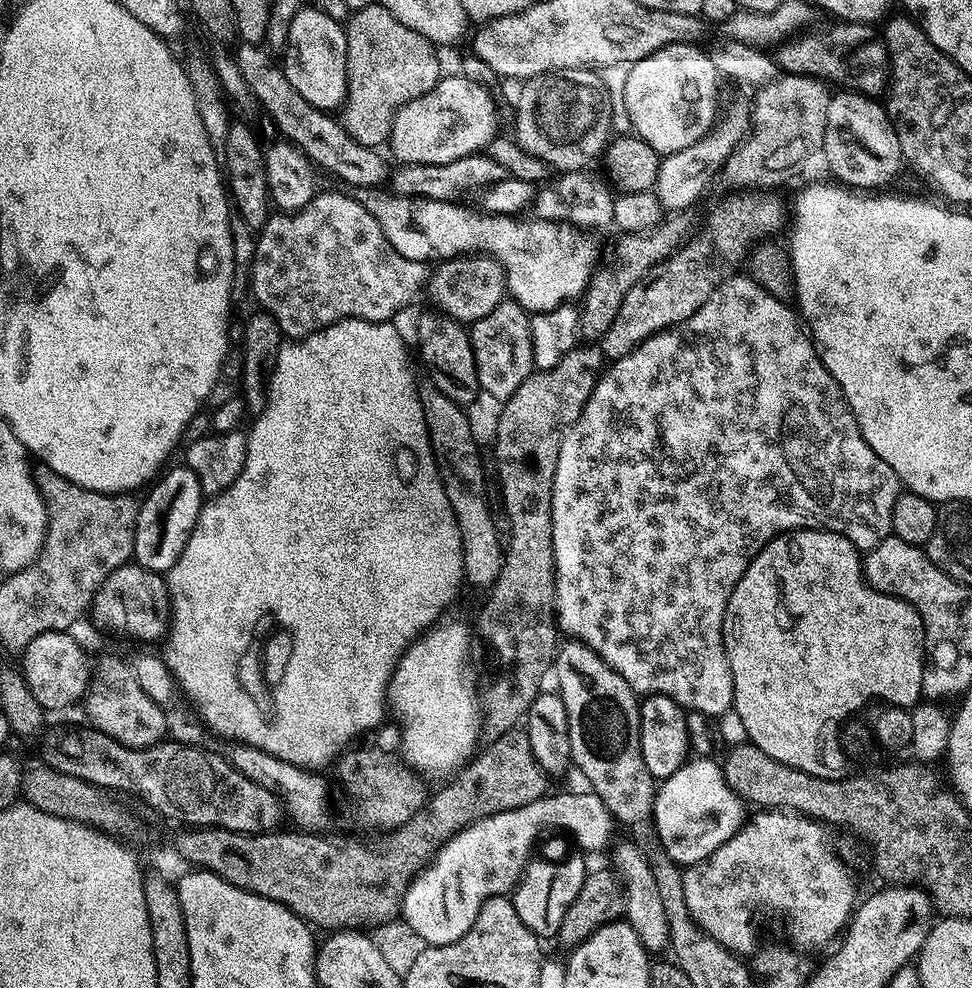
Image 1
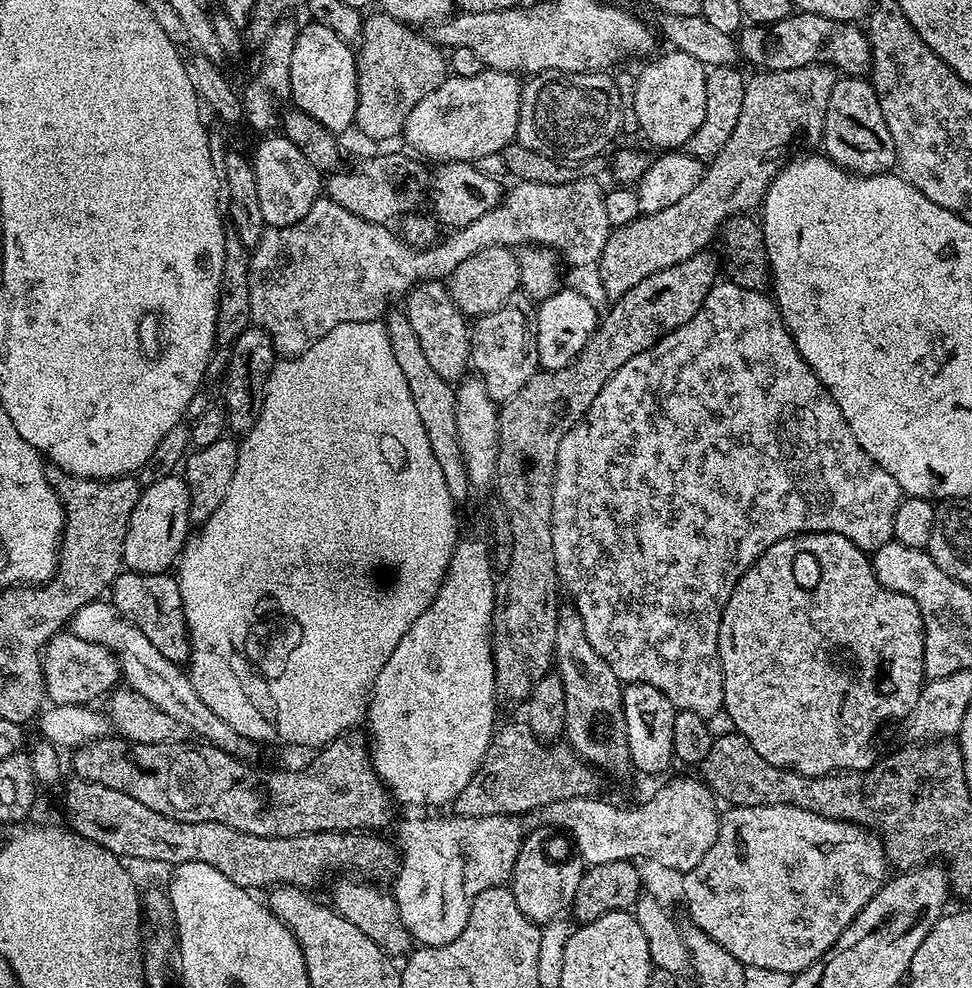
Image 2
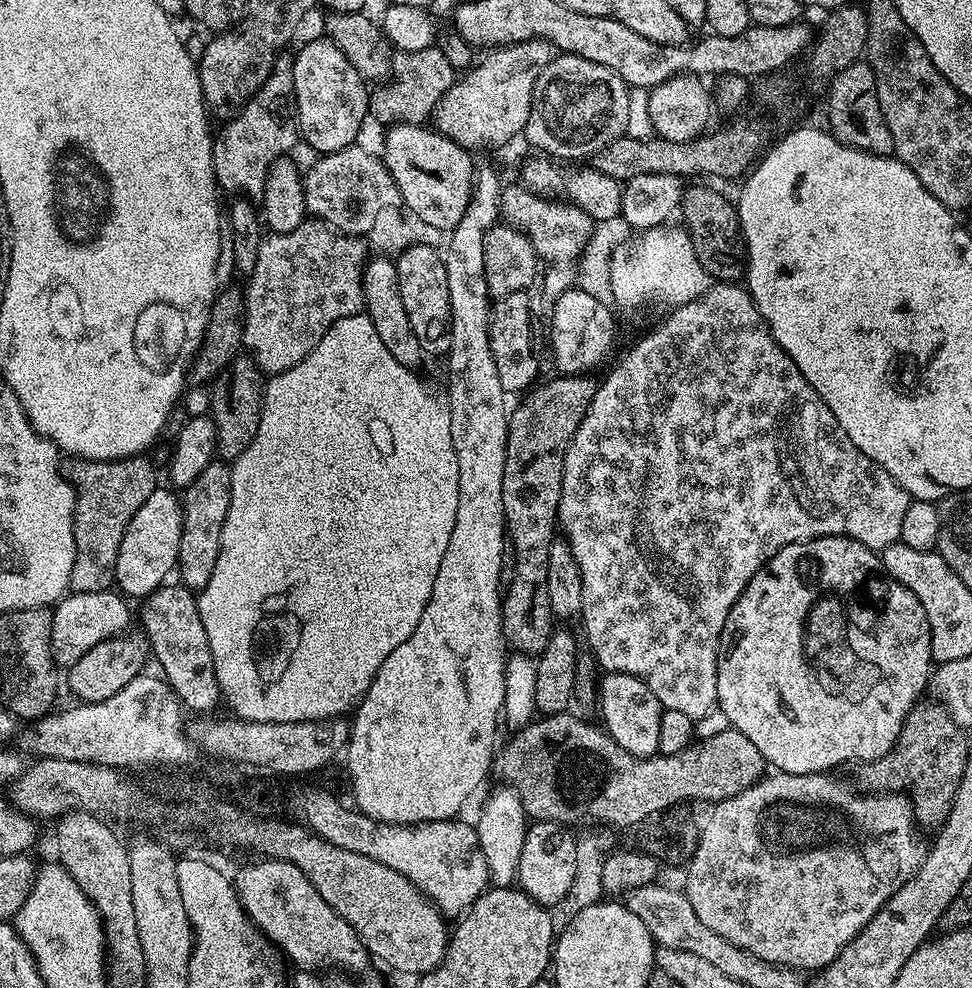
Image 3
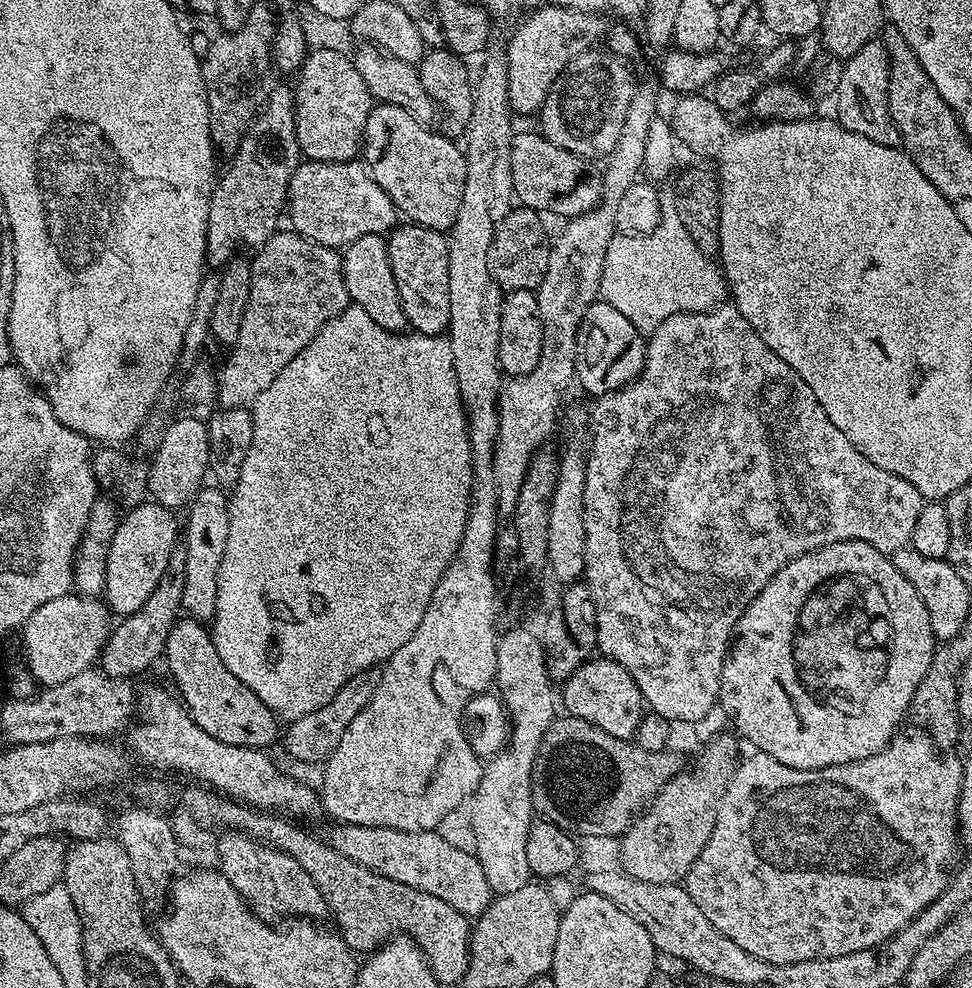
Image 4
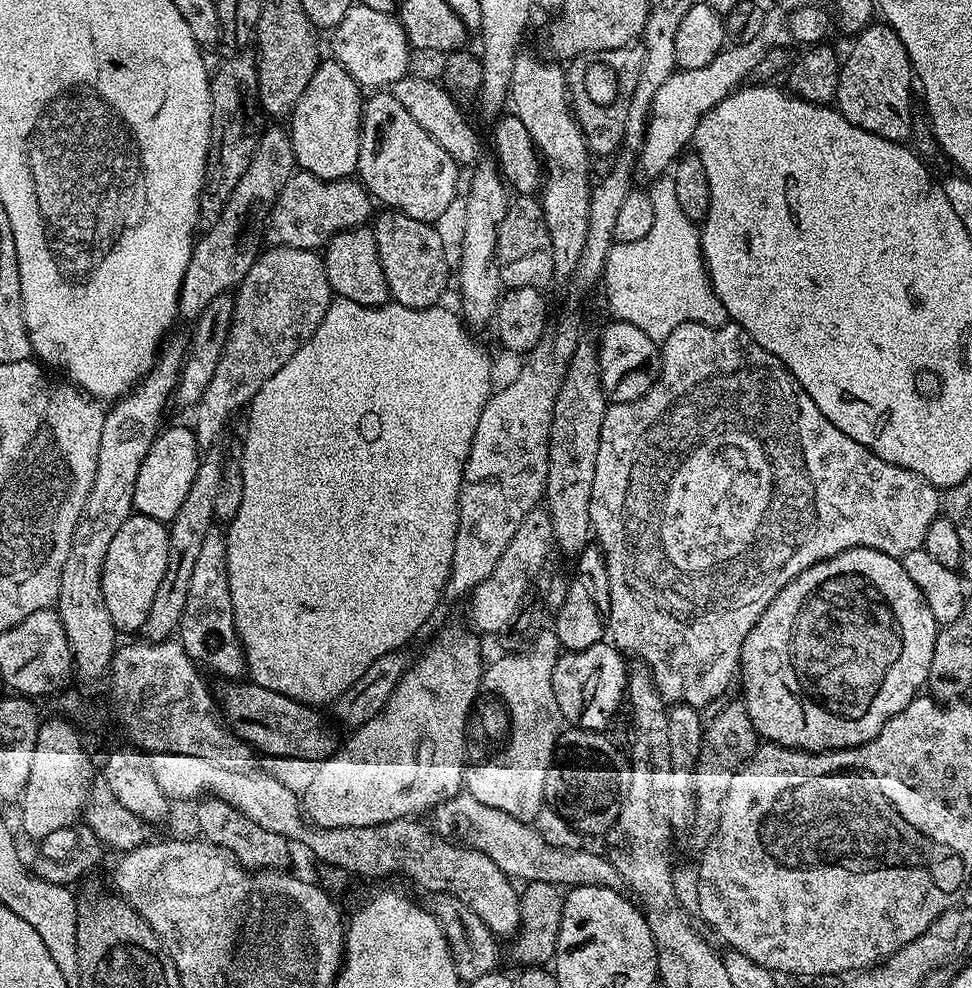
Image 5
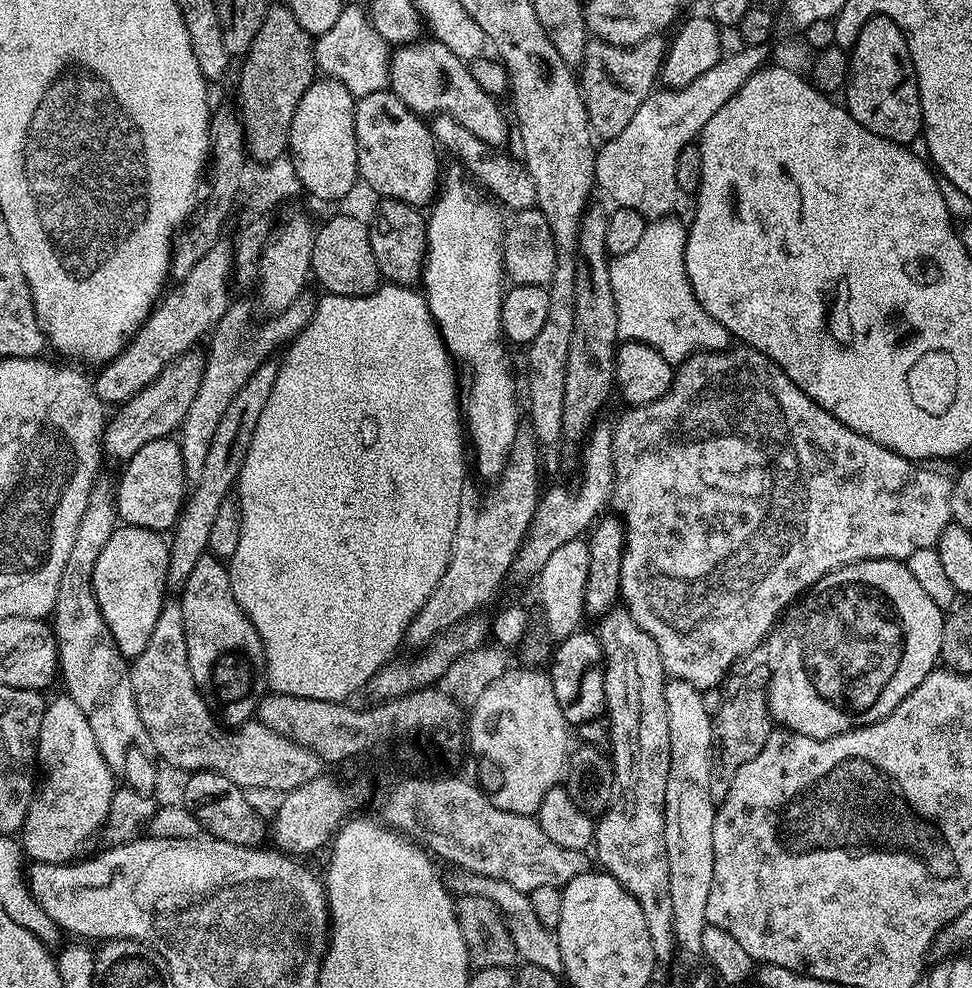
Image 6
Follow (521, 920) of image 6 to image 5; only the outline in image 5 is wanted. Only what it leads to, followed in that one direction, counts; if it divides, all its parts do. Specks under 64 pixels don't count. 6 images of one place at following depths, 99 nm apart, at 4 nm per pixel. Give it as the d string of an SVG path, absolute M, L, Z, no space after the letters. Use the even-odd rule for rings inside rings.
M153 752L148 756L150 771L158 786L168 796L169 801L192 800L196 802L204 798L215 798L234 806L234 810L242 810L246 818L258 822L266 830L274 834L282 834L290 842L301 844L309 848L314 855L329 868L340 868L345 874L352 872L356 876L392 876L397 872L400 876L409 876L420 888L425 888L428 894L446 894L458 898L458 902L466 902L482 922L493 932L497 938L515 937L520 928L520 892L517 885L486 854L473 848L465 848L459 842L453 842L445 836L432 831L427 823L419 824L416 818L405 818L386 822L378 826L342 826L341 828L319 828L317 824L309 822L302 811L302 800L292 788L287 788L276 776L268 772L252 772L253 770L237 770L223 768L206 758L198 758L192 754L170 754L169 752Z

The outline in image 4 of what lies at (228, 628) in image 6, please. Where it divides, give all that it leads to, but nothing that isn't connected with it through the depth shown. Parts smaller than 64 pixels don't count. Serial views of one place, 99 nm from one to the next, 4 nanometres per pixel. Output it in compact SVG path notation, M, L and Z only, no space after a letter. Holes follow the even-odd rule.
M219 486L201 487L186 509L188 517L182 520L182 547L186 550L186 578L182 586L182 608L193 620L211 621L218 606L218 570L222 570L222 558L226 554L226 538L230 538L229 493Z

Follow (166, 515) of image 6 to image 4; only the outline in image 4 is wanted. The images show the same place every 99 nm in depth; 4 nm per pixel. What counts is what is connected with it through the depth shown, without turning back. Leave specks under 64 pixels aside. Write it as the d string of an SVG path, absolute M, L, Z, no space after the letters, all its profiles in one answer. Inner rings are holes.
M180 416L160 436L160 445L156 448L148 464L148 496L155 503L173 510L187 509L196 497L206 477L209 475L210 438L208 426L196 416Z

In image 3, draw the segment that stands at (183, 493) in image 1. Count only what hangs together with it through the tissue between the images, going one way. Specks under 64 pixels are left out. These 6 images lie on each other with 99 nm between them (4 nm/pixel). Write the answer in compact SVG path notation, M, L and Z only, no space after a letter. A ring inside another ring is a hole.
M158 486L138 506L138 514L130 518L130 526L126 526L126 534L122 538L122 546L118 550L116 563L115 587L125 597L143 598L149 596L156 588L161 587L173 575L177 567L178 542L182 538L182 522L184 510L182 500L175 491ZM168 491L168 492L167 492ZM176 495L176 496L175 496ZM168 576L168 577L167 577Z

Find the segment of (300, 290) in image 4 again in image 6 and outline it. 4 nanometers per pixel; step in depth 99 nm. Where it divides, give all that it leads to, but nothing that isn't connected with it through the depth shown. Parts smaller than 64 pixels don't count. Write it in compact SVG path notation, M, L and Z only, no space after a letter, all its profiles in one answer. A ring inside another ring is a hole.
M301 294L282 312L277 312L261 328L252 325L252 308L244 300L233 299L229 303L226 314L217 322L211 333L212 345L206 348L202 386L198 386L198 394L194 394L194 402L190 402L190 410L186 410L186 418L178 429L178 443L182 450L184 471L188 474L199 474L202 466L206 466L206 453L210 450L210 438L214 438L214 430L218 430L218 422L226 406L230 406L230 398L246 386L250 374L258 370L258 366L269 359L275 348L283 349L310 322L316 309L316 300Z

